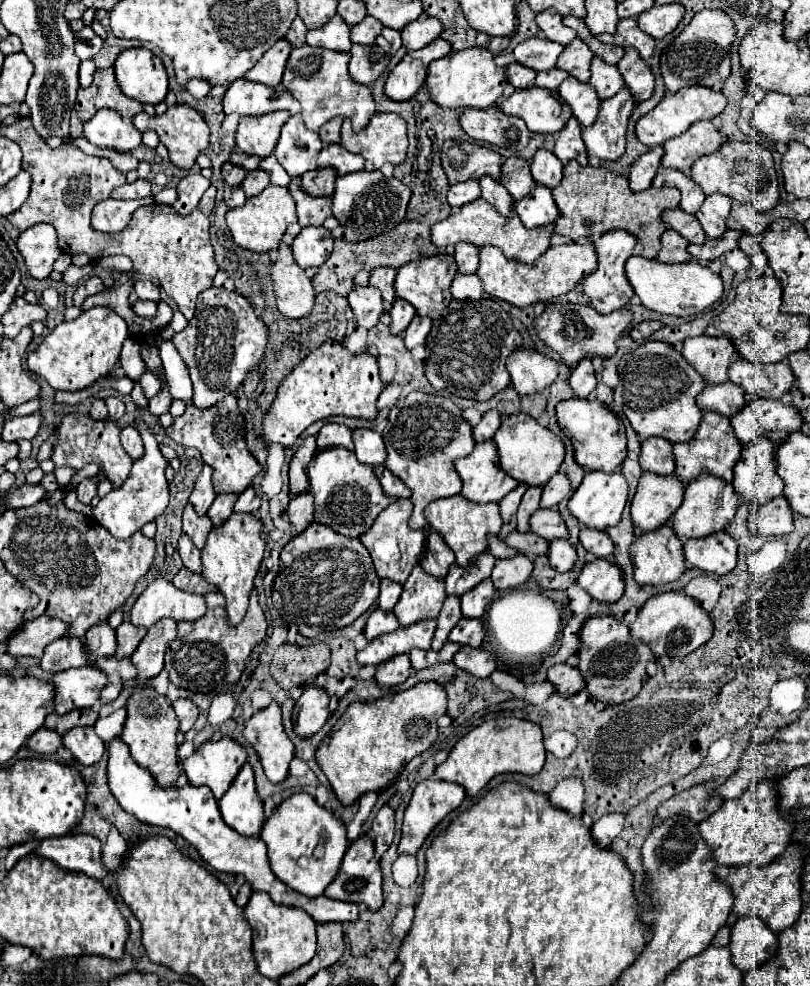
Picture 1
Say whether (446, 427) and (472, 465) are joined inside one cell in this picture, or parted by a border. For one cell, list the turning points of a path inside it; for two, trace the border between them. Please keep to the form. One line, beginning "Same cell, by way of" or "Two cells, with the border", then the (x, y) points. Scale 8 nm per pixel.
Two cells, with the border (460, 494), (462, 490), (461, 479), (454, 471), (452, 463), (453, 460), (470, 455), (474, 450), (475, 442)

